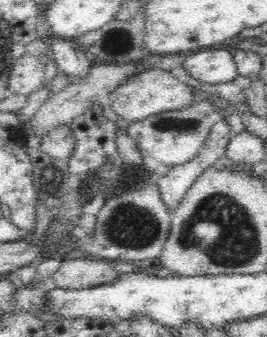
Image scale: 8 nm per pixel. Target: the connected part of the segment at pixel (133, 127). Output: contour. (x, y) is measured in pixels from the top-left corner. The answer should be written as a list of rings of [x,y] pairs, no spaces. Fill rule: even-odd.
[[[202,100],[193,102],[185,110],[165,110],[161,114],[153,114],[130,123],[126,130],[143,154],[153,157],[160,164],[172,167],[195,158],[210,135],[211,127],[224,116],[225,112],[216,111],[210,100]]]

